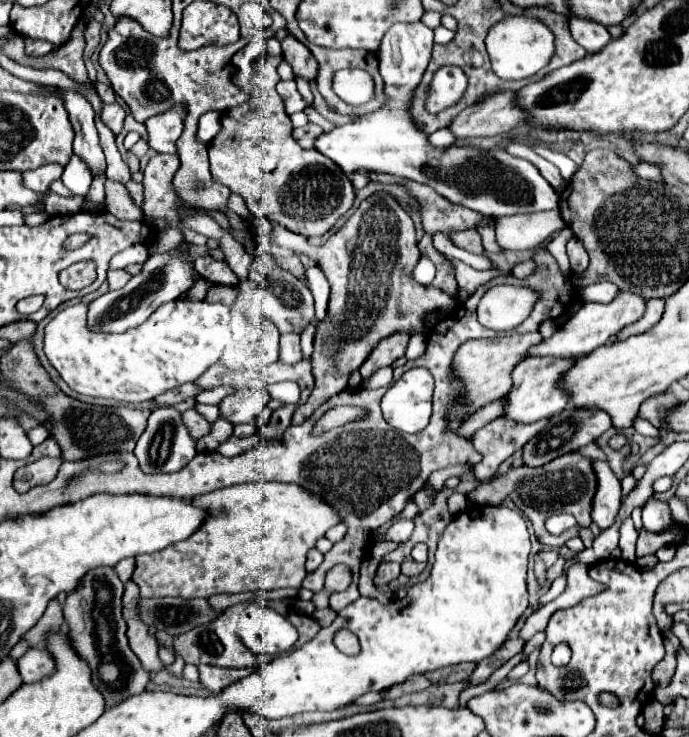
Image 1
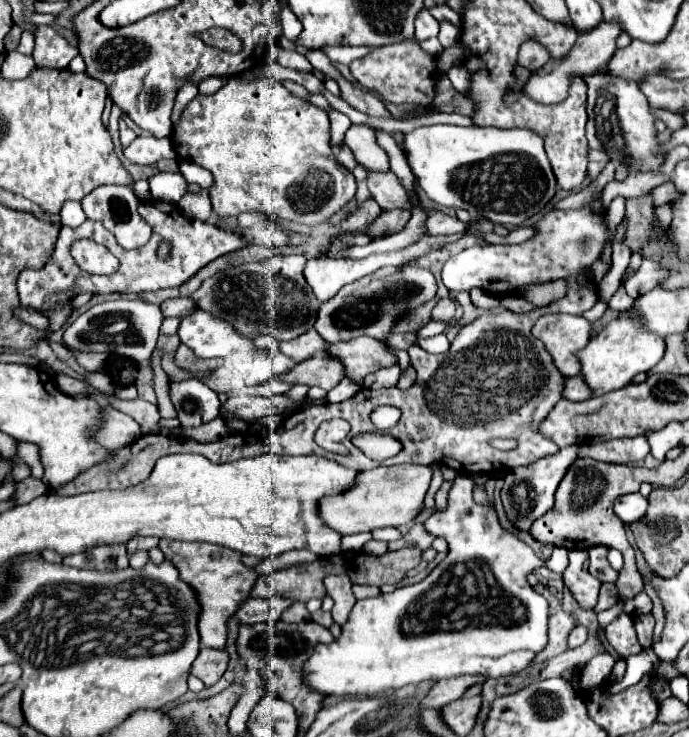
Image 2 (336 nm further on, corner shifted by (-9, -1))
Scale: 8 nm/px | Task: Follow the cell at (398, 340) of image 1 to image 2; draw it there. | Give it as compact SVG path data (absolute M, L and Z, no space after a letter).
M440 299L438 305L434 307L432 311L432 319L434 321L452 321L454 319L454 311L456 311L456 305L452 299Z

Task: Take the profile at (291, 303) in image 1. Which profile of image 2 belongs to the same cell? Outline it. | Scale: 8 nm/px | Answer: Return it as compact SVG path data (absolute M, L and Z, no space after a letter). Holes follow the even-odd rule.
M282 257L278 273L262 273L262 269L252 271L252 265L254 263L250 263L250 271L246 269L246 265L238 265L218 271L210 279L206 279L200 289L192 293L192 301L196 303L196 307L218 315L232 325L238 325L238 331L252 339L262 331L272 335L276 341L290 341L312 329L314 319L318 317L320 303L318 299L314 299L314 293L304 279L306 257ZM260 313L264 313L264 319L260 319Z

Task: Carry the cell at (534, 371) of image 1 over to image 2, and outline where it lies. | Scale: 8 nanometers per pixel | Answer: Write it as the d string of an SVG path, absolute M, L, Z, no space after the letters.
M620 313L616 321L596 333L590 343L576 353L580 361L580 375L590 389L590 397L598 397L616 389L626 387L634 375L642 371L650 371L664 355L664 339L648 333L638 321L634 321L628 313Z

